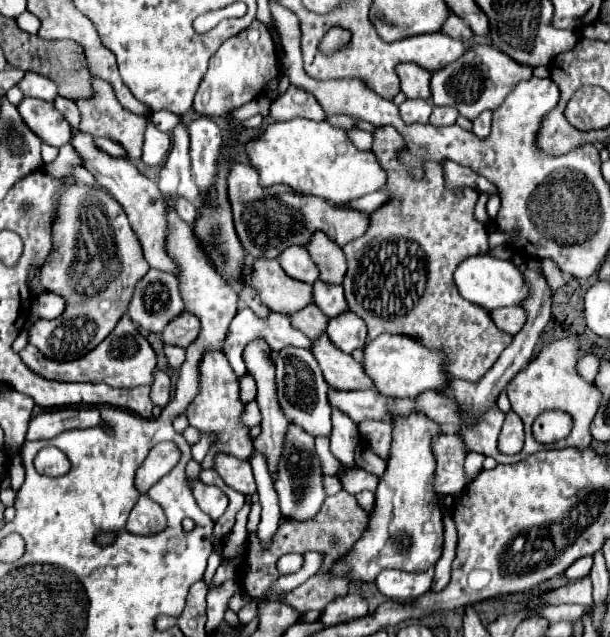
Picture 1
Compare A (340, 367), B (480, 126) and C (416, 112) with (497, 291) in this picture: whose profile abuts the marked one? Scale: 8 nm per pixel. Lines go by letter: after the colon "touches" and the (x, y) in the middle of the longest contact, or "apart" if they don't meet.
A: apart
B: apart
C: apart

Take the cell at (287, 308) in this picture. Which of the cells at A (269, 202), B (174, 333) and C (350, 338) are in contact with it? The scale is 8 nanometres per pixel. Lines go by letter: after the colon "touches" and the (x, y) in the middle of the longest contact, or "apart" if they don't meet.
A: touches (265, 258)
B: apart
C: apart

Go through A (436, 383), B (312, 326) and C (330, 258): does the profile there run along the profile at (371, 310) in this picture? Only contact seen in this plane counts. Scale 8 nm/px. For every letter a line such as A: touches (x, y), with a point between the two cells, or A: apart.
A: touches (422, 343)
B: apart
C: touches (347, 265)

